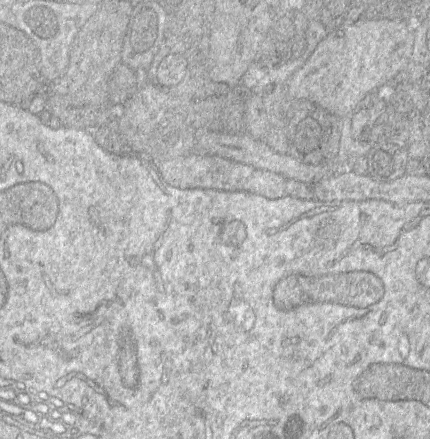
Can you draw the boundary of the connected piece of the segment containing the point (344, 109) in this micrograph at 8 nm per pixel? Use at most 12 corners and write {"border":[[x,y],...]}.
{"border":[[345,21],[287,80],[351,116],[412,61],[413,25]]}

